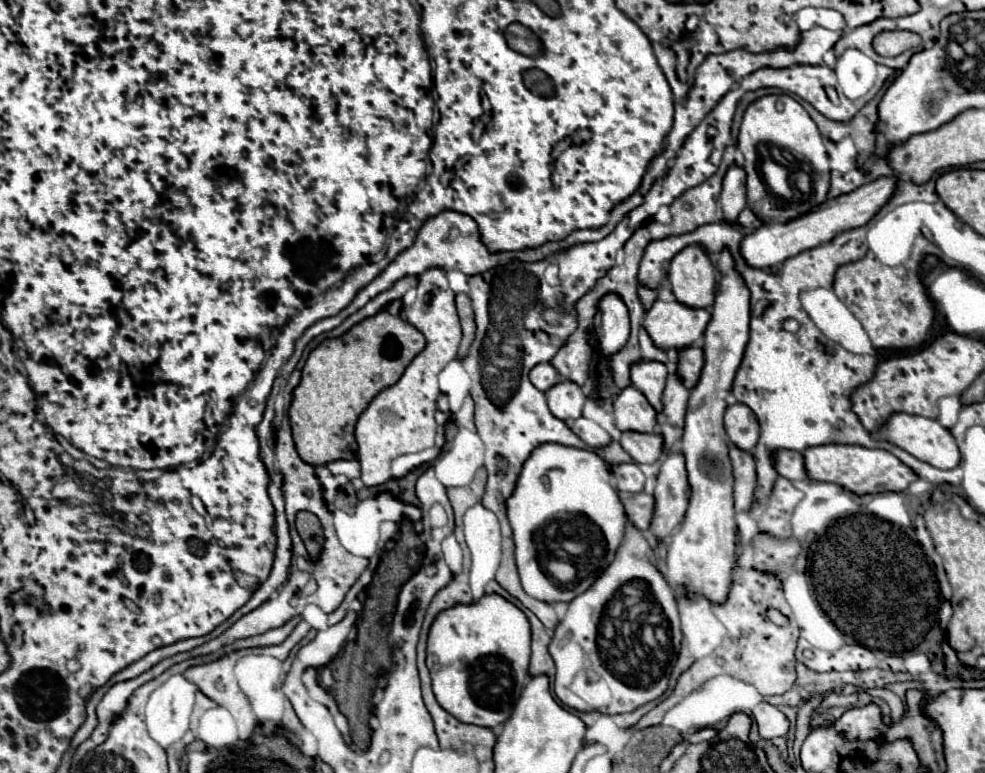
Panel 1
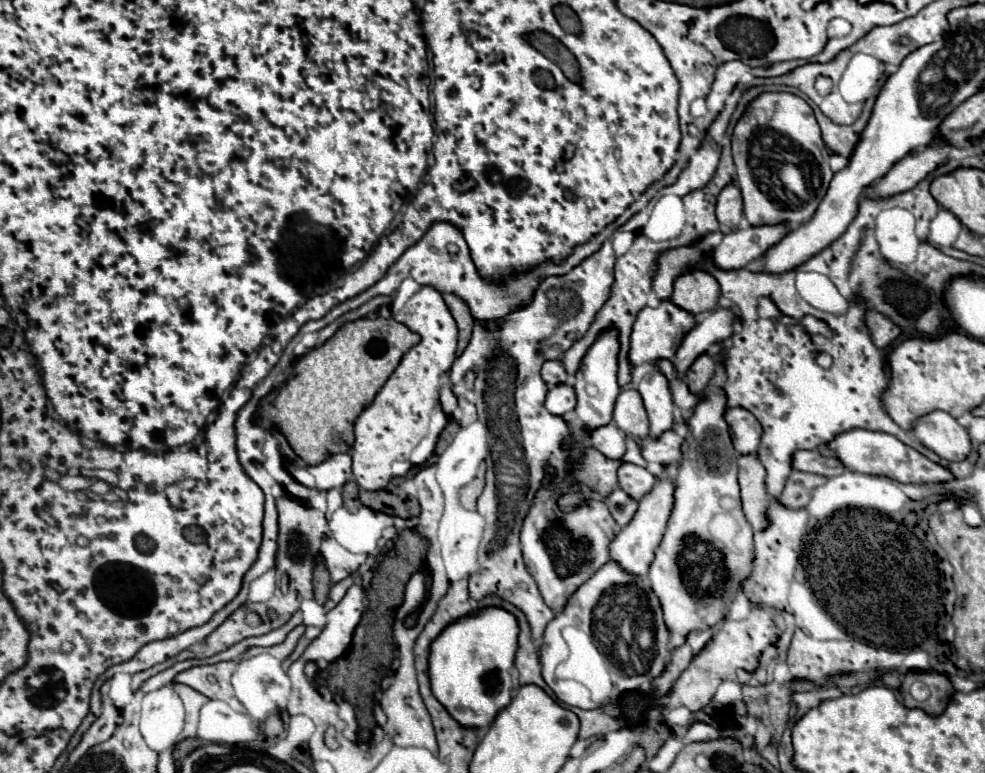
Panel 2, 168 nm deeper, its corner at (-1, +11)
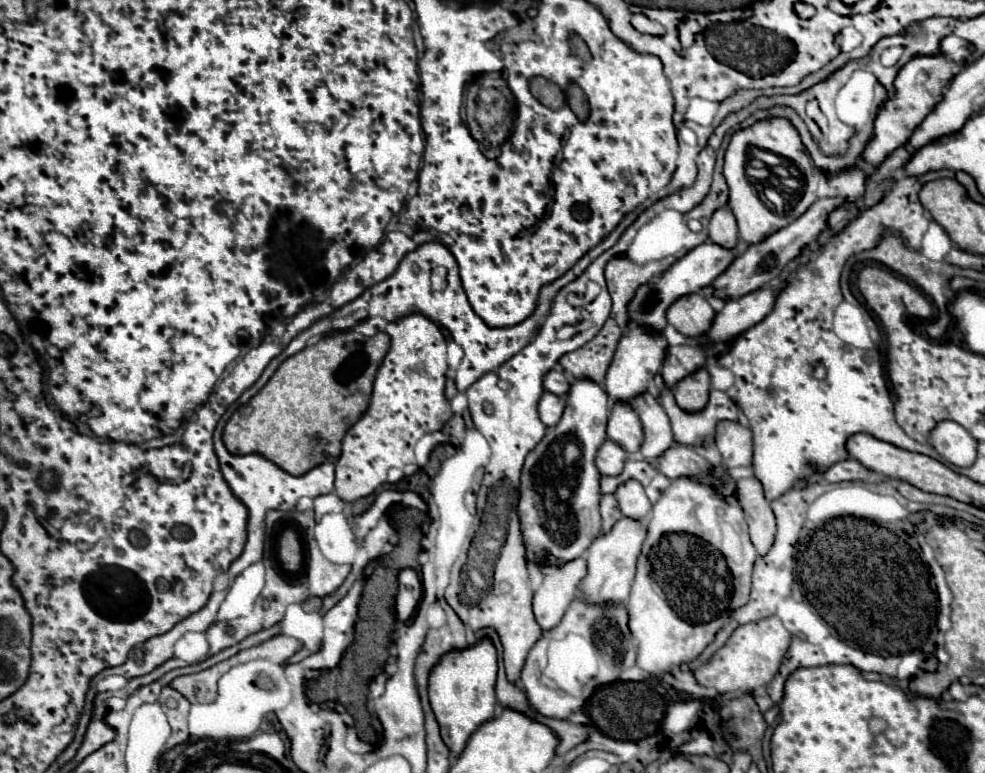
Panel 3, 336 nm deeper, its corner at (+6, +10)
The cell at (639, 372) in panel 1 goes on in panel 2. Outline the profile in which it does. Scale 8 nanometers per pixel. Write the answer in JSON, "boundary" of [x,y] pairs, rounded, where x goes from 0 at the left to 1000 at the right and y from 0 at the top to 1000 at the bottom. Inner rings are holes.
{"boundary":[[[664,479],[650,492],[648,507],[652,512],[654,528],[660,541],[660,564],[668,567],[684,549],[684,541],[682,541],[684,520],[682,520],[678,492],[670,479]]]}

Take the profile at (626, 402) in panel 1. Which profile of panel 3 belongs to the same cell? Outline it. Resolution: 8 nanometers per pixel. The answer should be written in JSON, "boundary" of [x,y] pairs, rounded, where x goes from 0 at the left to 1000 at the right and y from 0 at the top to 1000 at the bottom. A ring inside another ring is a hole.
{"boundary":[[[626,519],[620,524],[618,532],[618,547],[616,547],[616,563],[635,578],[635,583],[645,586],[651,573],[653,573],[653,555],[651,555],[651,545],[649,537],[645,534],[645,529],[635,521],[635,519]]]}

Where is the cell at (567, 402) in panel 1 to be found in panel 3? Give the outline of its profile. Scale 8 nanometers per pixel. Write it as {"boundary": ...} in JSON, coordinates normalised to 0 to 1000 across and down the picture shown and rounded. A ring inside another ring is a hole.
{"boundary":[[[553,506],[549,519],[547,519],[547,539],[555,552],[561,552],[574,529],[574,514],[568,514],[563,508]]]}

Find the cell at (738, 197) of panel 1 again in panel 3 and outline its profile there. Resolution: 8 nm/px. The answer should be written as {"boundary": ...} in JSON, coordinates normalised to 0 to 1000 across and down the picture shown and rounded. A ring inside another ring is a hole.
{"boundary":[[[740,265],[724,276],[720,288],[720,309],[734,320],[746,320],[750,314],[748,286],[744,286],[744,273],[740,270]]]}

